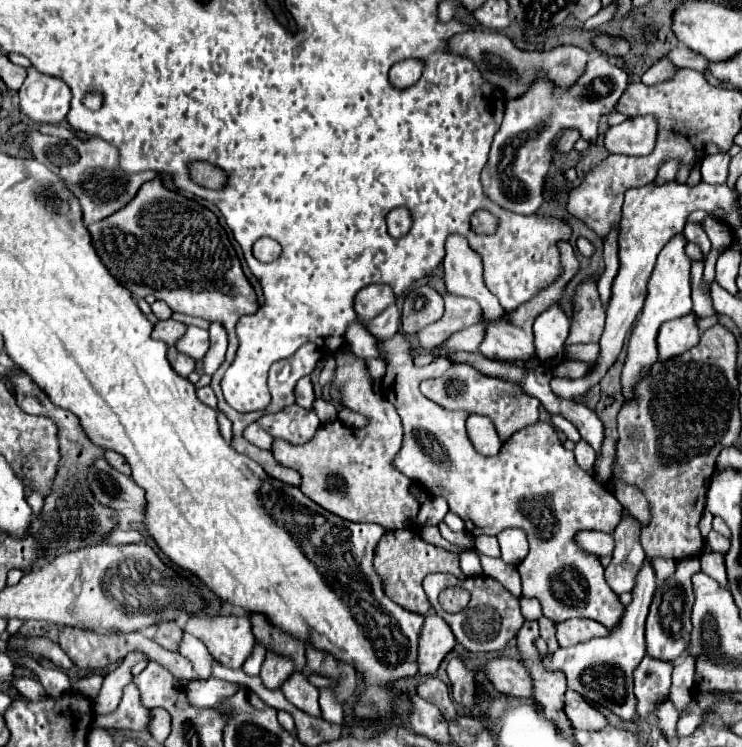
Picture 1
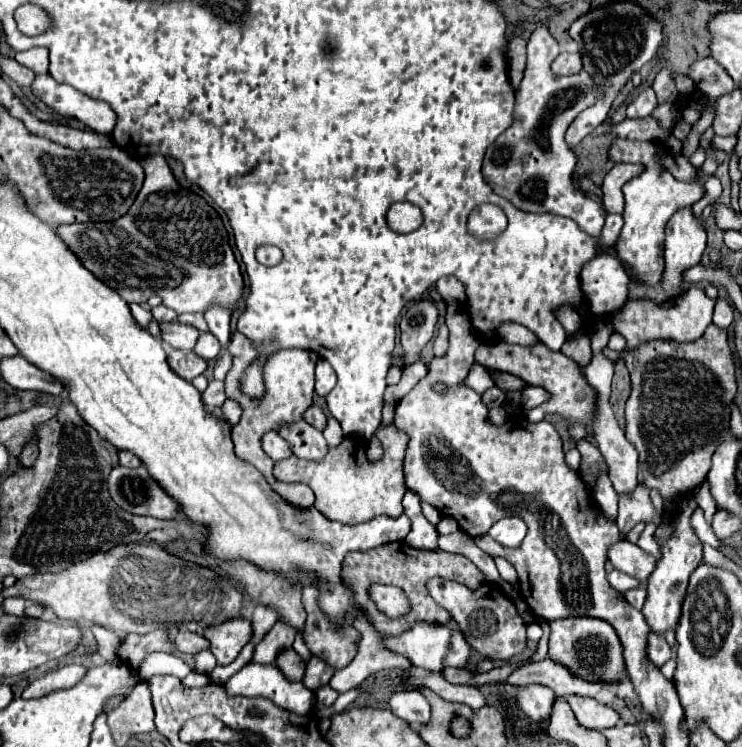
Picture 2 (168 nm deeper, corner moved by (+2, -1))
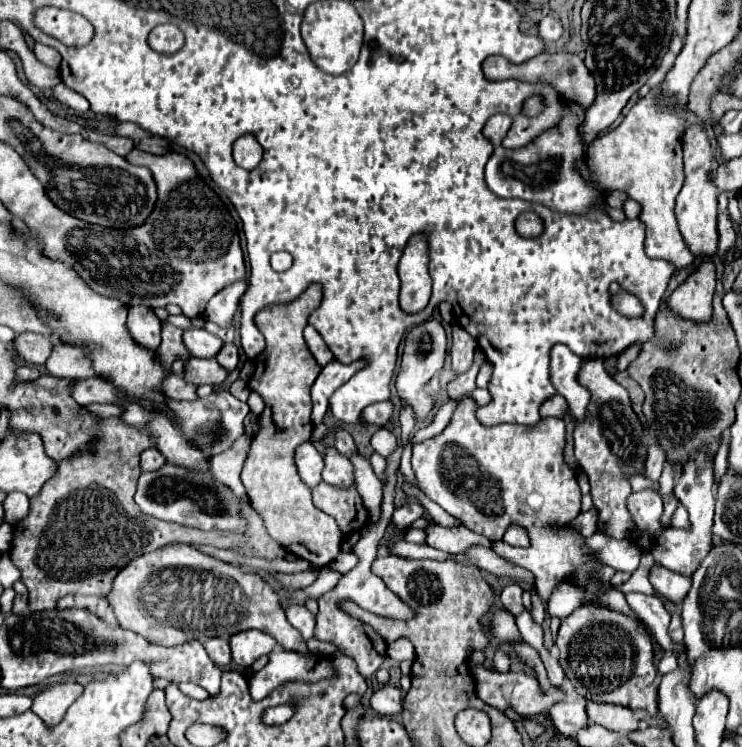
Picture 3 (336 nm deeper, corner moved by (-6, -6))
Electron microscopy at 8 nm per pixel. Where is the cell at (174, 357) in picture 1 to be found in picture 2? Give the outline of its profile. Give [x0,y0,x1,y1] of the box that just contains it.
[168,350,206,382]

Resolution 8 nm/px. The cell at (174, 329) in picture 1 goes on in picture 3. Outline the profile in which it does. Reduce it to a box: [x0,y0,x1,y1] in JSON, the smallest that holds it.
[184,329,224,357]

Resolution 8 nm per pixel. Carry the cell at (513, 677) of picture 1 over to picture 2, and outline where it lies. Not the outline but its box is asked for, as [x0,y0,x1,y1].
[516,684,556,722]

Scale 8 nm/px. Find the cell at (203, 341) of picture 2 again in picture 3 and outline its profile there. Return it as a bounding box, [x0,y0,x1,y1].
[216,343,240,371]

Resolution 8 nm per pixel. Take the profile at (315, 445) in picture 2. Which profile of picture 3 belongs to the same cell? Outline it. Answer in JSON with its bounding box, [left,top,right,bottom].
[324,449,356,489]

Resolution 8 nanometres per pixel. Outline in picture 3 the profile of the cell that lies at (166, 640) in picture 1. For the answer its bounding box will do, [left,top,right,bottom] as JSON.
[204,639,232,667]

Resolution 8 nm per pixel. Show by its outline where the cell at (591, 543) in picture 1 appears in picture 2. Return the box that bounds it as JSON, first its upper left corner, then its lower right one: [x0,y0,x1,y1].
[608,540,656,584]

